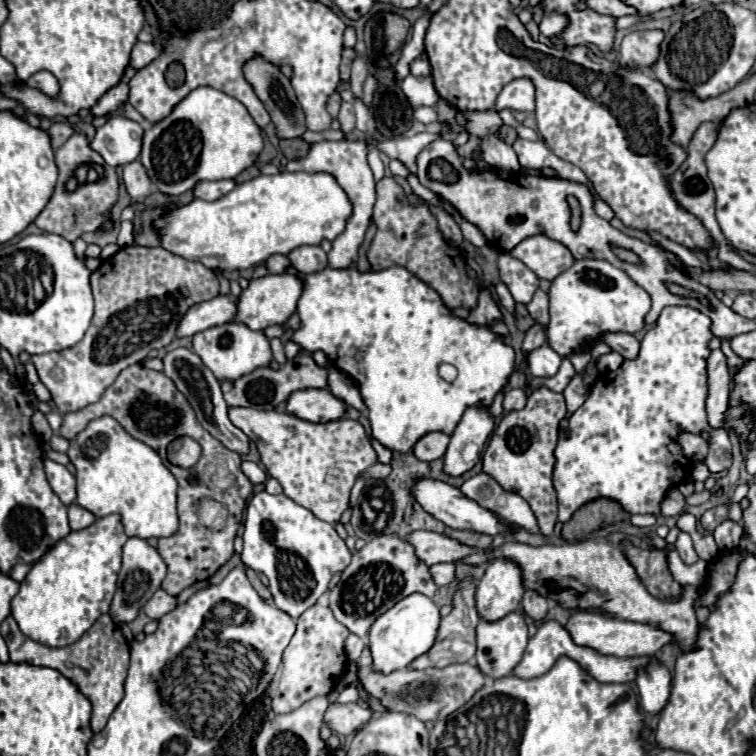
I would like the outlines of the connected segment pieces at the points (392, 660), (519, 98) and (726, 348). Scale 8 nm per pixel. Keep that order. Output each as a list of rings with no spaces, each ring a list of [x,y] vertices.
[[[410,594],[398,604],[394,604],[388,612],[384,612],[368,630],[368,648],[372,654],[372,670],[390,674],[398,668],[406,668],[416,660],[418,656],[426,654],[438,634],[438,624],[440,624],[440,610],[436,604],[424,596],[424,594]]]
[[[518,78],[506,84],[496,98],[494,112],[500,110],[518,110],[518,112],[534,112],[534,86],[528,78]]]
[[[726,340],[722,342],[722,352],[724,352],[724,356],[726,356],[726,364],[728,364],[728,370],[730,370],[730,374],[738,374],[738,372],[742,370],[742,366],[748,362],[748,360],[740,358],[738,354],[734,354],[734,352],[730,350],[730,344],[728,344]]]

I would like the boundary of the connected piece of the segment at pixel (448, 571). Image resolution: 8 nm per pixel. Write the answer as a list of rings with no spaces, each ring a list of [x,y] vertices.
[[[436,564],[430,570],[432,570],[432,578],[438,586],[448,586],[456,578],[454,564]]]

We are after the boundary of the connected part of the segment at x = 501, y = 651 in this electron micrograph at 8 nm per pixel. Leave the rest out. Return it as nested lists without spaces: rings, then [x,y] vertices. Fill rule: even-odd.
[[[512,612],[512,614],[508,614],[508,618],[502,618],[500,622],[480,620],[480,624],[476,628],[476,640],[478,640],[478,650],[476,650],[478,670],[492,680],[510,676],[514,672],[514,668],[520,664],[526,644],[528,644],[528,628],[526,628],[524,616]]]

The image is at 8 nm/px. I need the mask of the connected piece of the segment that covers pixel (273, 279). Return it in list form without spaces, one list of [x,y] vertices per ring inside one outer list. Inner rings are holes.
[[[280,274],[280,276],[264,276],[258,280],[250,280],[248,288],[240,292],[236,298],[236,322],[246,324],[250,330],[264,330],[274,324],[284,324],[294,312],[296,302],[300,298],[300,280],[294,274]]]

